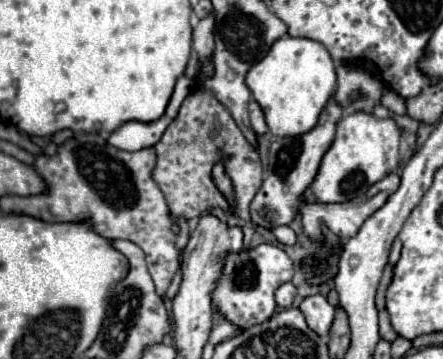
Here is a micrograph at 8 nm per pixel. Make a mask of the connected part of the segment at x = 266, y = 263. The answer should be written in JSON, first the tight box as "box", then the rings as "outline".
{"box":[212,244,294,330],"outline":[[[260,244],[254,250],[242,250],[240,254],[228,254],[224,274],[216,286],[216,296],[212,296],[214,308],[218,308],[226,320],[234,322],[240,330],[266,322],[274,310],[274,292],[284,282],[290,282],[294,274],[294,264],[280,246]]]}

